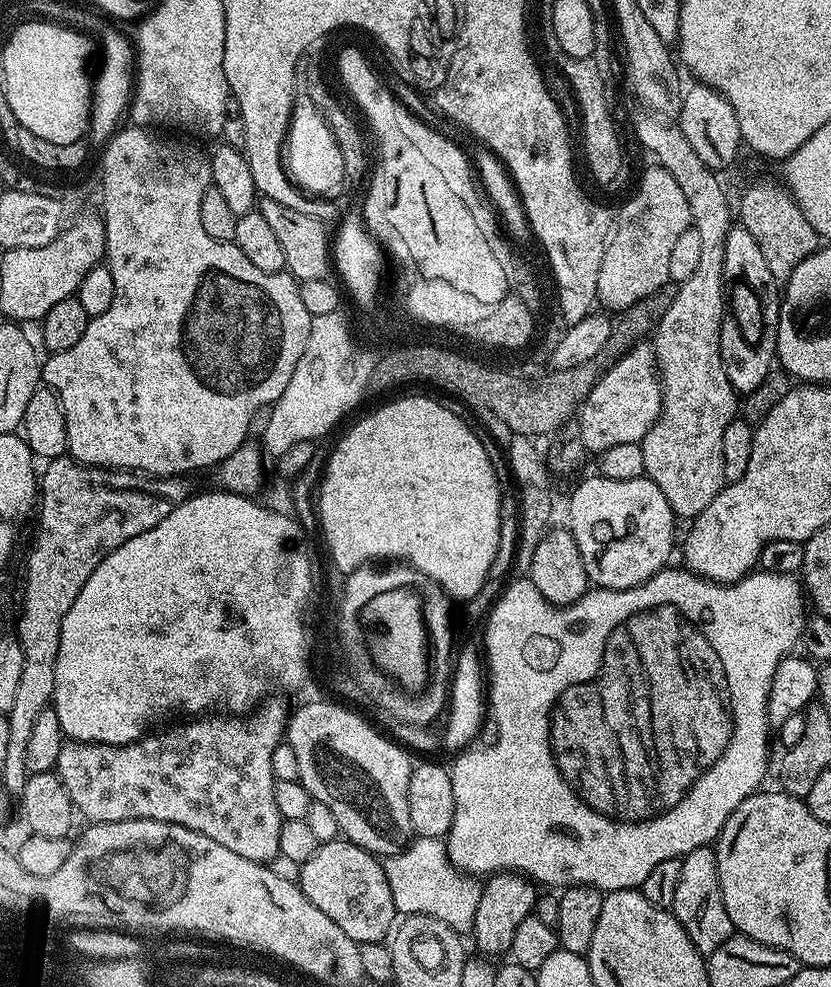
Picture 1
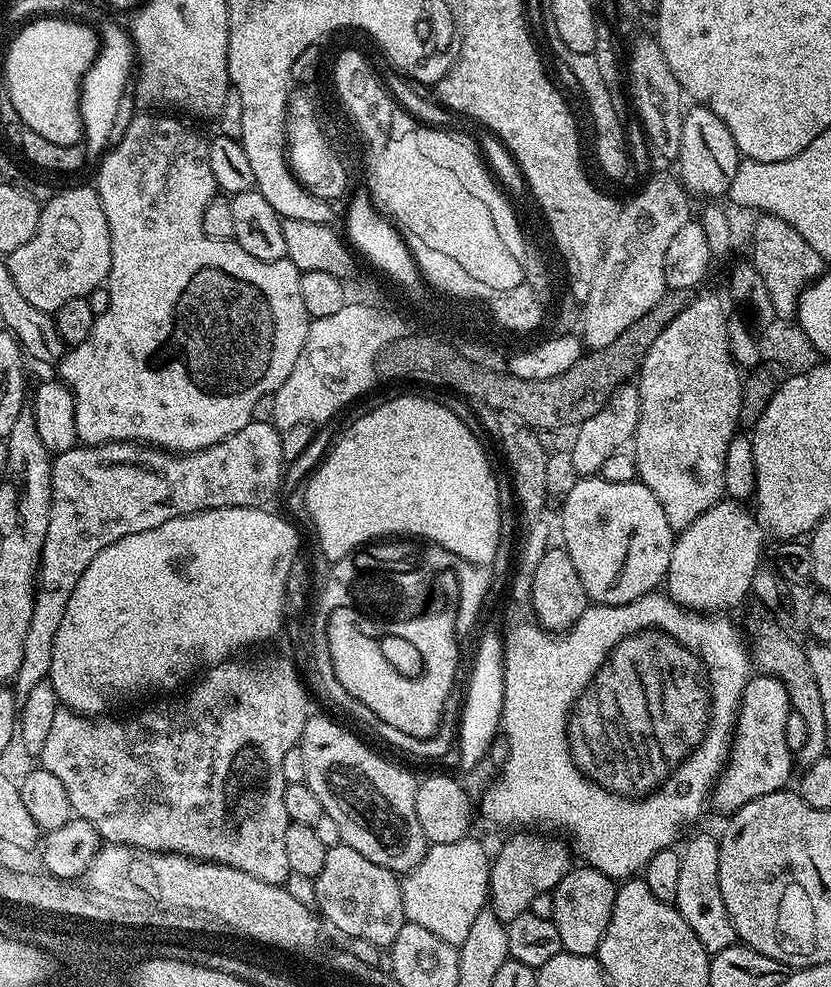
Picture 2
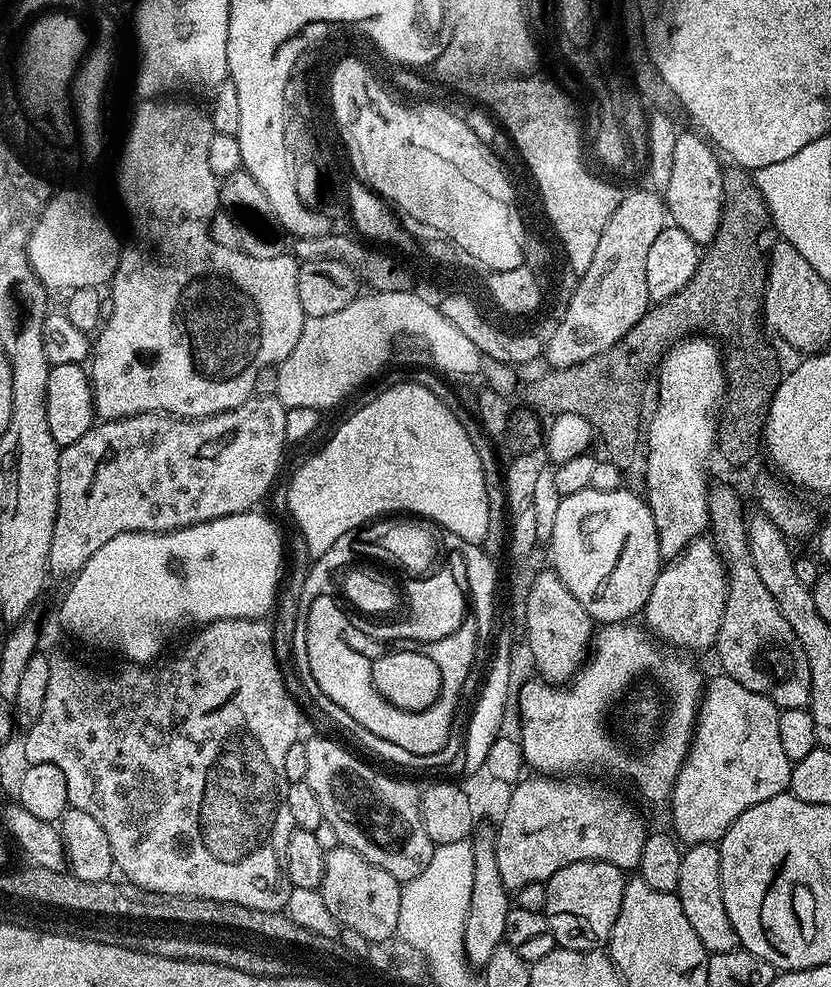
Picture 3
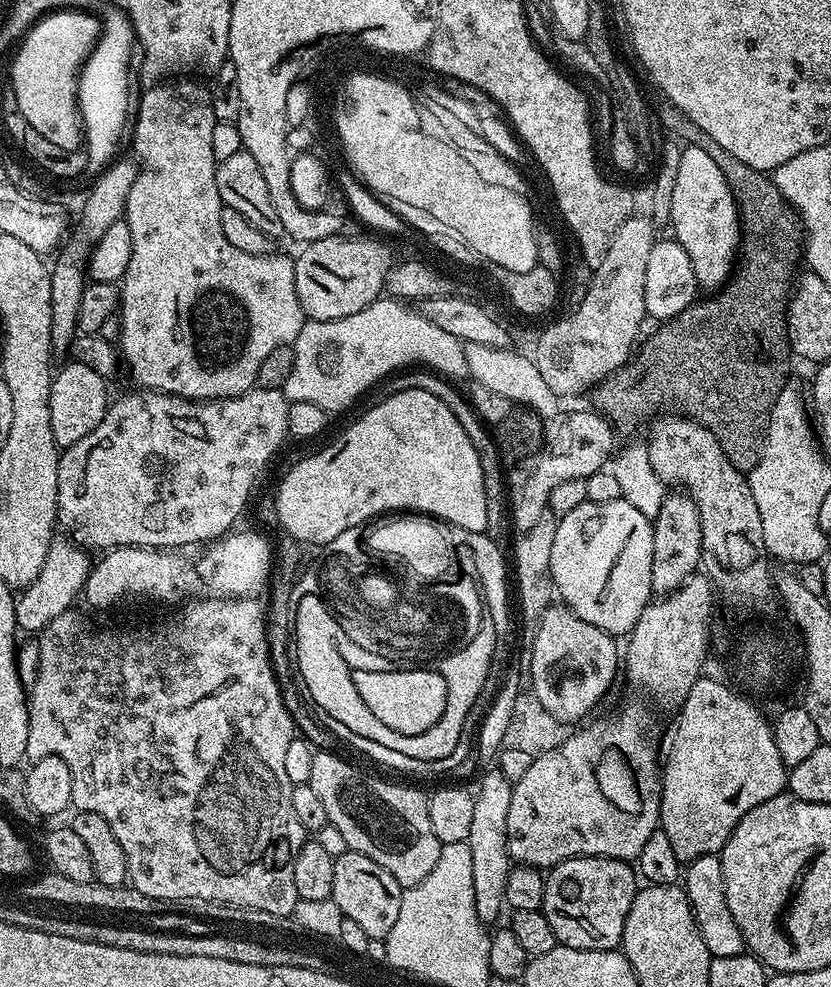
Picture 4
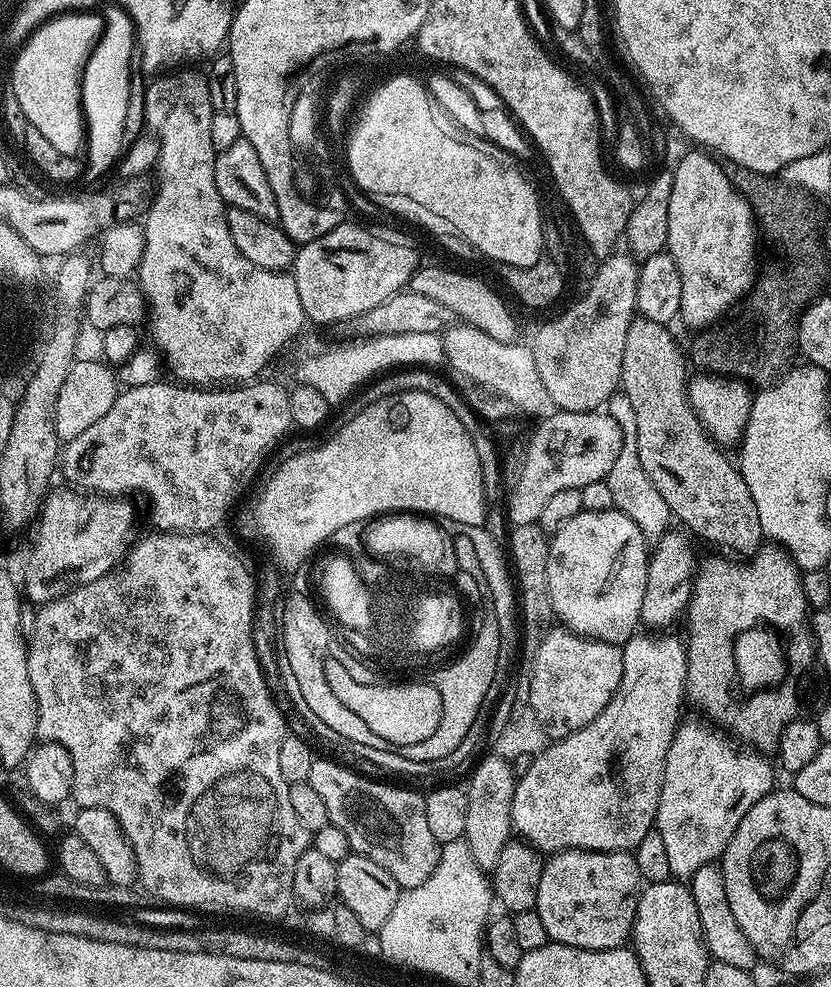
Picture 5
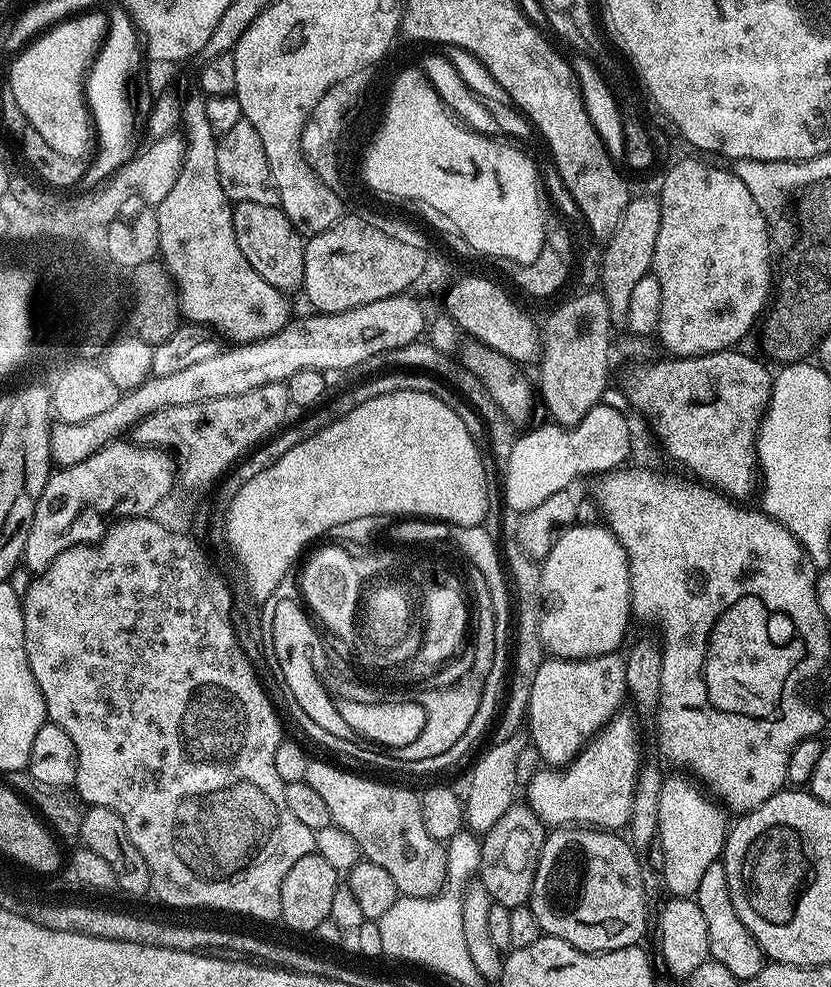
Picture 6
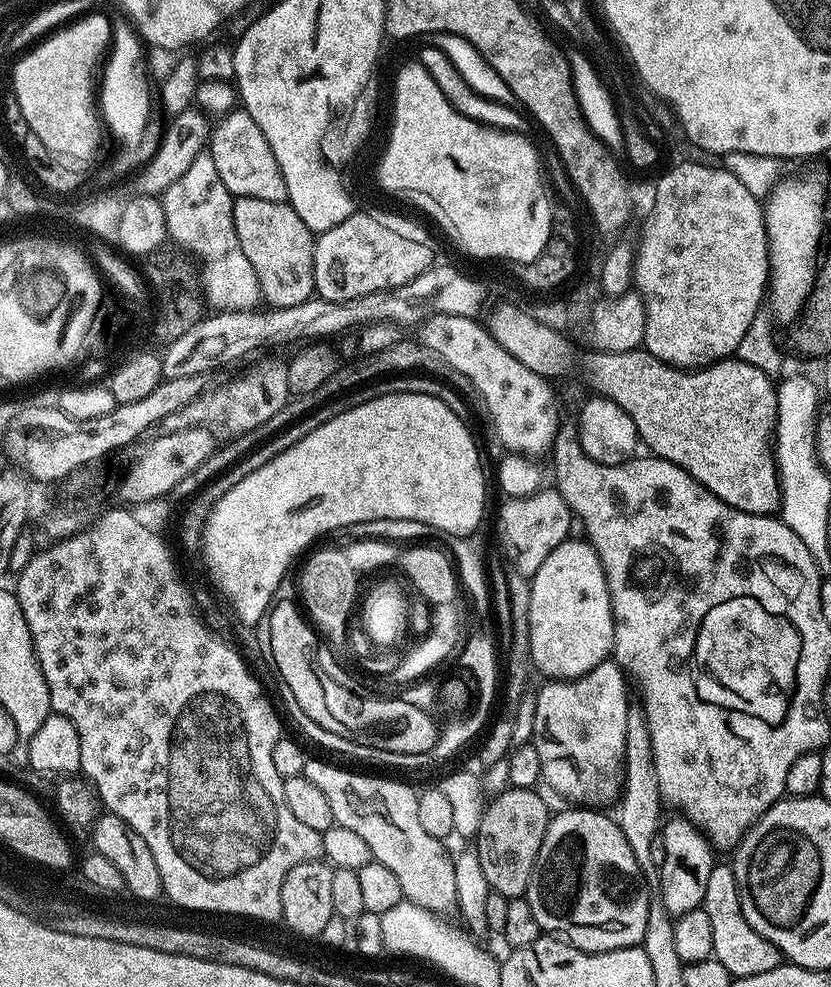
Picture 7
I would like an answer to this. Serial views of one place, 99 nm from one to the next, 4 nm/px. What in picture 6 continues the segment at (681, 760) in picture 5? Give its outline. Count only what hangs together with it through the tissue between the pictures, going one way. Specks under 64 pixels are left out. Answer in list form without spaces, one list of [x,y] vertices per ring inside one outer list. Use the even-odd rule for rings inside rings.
[[[665,775],[658,798],[658,843],[664,855],[664,887],[676,898],[695,897],[706,869],[721,859],[730,827],[730,820],[724,817],[725,809],[704,796],[703,790],[695,784],[697,781],[692,780]]]

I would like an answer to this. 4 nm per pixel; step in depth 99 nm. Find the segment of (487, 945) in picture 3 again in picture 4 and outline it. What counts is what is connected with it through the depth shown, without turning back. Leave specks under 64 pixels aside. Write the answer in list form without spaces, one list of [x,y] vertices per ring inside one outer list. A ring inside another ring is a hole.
[[[498,770],[486,773],[476,792],[473,811],[473,824],[470,826],[467,844],[470,846],[473,865],[473,885],[475,912],[481,923],[490,924],[500,910],[504,908],[506,882],[512,869],[512,862],[507,853],[508,831],[506,817],[509,813],[512,785]]]

